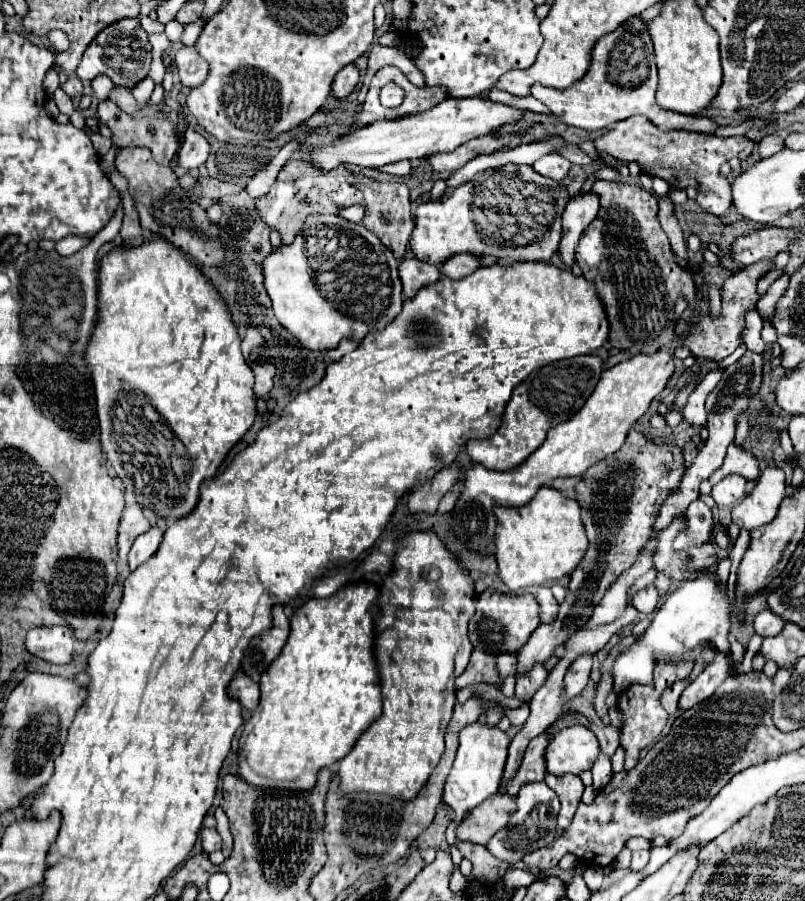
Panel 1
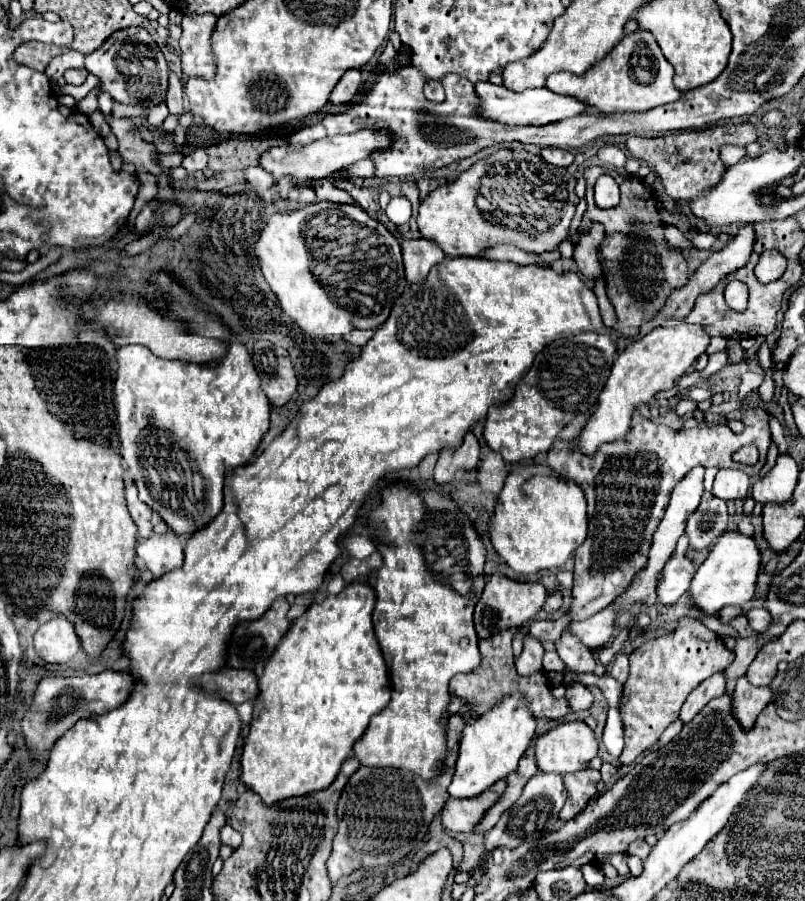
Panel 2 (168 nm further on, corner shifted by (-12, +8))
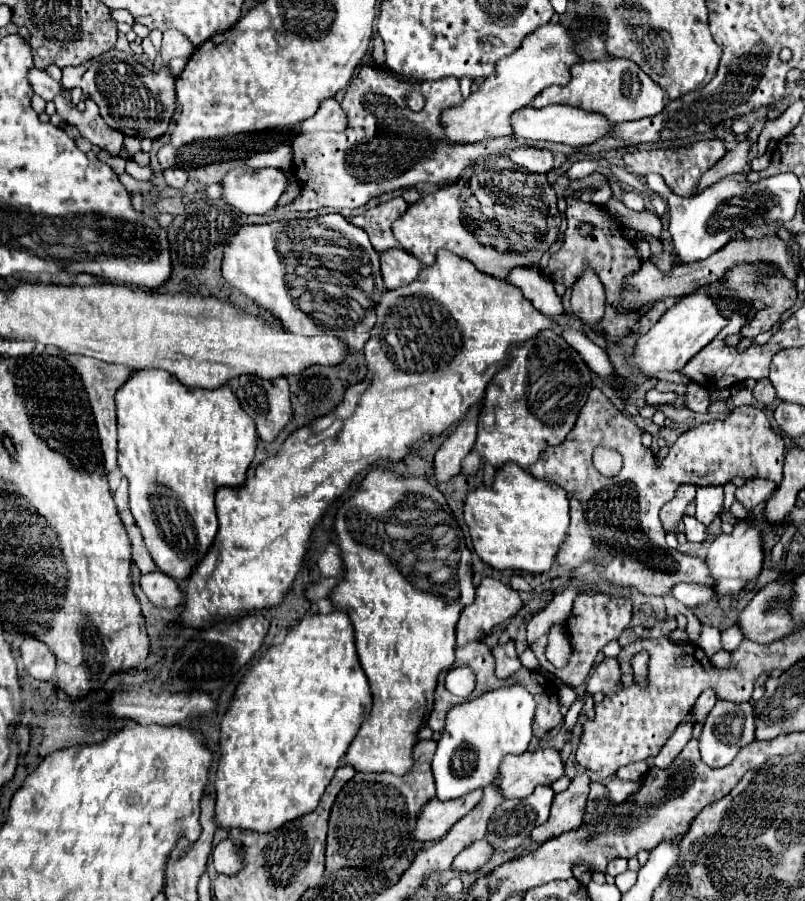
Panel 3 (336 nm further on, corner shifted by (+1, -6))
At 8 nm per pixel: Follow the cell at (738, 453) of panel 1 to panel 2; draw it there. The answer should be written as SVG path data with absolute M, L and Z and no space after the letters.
M766 408L746 410L742 416L746 428L740 434L734 434L728 426L672 430L664 424L644 418L640 412L634 412L632 428L622 440L604 444L594 456L584 456L576 446L570 446L570 440L580 432L588 414L590 412L574 418L574 422L570 422L570 426L558 434L546 456L546 464L556 474L564 474L566 478L574 480L584 490L588 500L590 530L586 542L574 554L576 568L572 606L566 612L572 622L586 620L598 610L606 608L628 588L634 574L644 568L652 532L664 516L672 488L678 484L678 480L682 480L682 476L686 476L686 472L698 464L706 468L728 469L732 466L730 454L738 452L742 446L754 444L760 452L760 460L754 466L737 464L737 468L754 476L764 466L770 446Z

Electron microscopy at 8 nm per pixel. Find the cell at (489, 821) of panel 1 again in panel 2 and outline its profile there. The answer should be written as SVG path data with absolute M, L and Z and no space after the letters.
M498 780L490 790L482 792L476 798L464 800L448 800L442 808L442 824L452 832L472 832L474 826L484 818L486 810L498 802L498 798L506 792L506 780Z

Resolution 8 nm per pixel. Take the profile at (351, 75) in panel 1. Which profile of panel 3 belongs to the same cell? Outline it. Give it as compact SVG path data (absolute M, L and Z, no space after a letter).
M333 98L333 100L325 100L315 116L311 116L309 120L303 120L301 128L309 130L309 132L311 130L335 130L335 132L341 132L341 130L345 130L345 124L347 124L347 116L341 110L339 102Z

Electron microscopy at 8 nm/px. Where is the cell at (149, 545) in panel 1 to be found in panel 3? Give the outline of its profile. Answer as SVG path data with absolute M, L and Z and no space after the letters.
M155 570L151 574L141 576L141 588L145 596L159 608L177 608L181 604L181 592L173 578Z

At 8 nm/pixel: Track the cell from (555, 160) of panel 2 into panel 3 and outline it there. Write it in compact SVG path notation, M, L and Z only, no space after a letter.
M531 144L531 146L513 148L509 152L509 158L517 166L525 168L527 172L543 172L543 174L547 174L549 170L553 170L553 154L543 146Z

